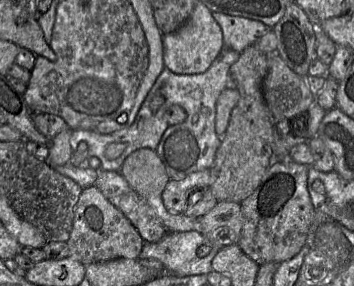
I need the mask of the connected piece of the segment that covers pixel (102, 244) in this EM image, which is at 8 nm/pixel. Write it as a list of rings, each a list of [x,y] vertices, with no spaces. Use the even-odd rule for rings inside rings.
[[[96,186],[82,189],[67,241],[69,256],[83,265],[119,258],[139,259],[144,242],[132,223]]]

